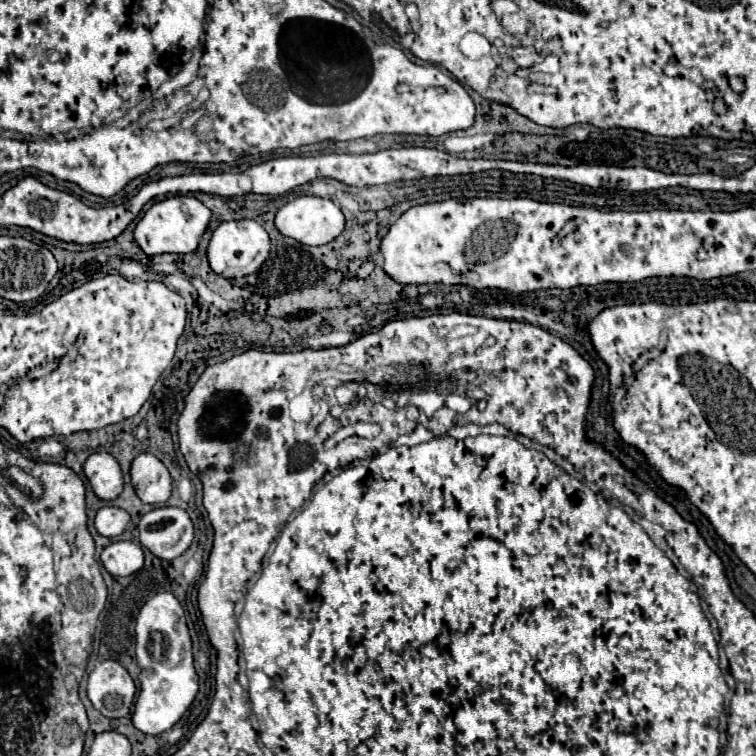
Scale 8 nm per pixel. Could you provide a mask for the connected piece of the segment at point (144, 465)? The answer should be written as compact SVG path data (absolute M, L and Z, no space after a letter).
M138 454L132 460L130 476L138 498L146 504L164 504L172 494L172 478L166 466L152 454Z

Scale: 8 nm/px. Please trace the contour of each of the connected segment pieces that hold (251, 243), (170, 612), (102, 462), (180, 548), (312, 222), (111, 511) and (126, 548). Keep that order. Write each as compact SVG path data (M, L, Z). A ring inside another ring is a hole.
M232 220L222 222L212 232L208 244L208 262L210 268L222 278L242 278L256 272L268 258L268 252L270 252L270 238L260 224L256 224L254 220Z
M172 592L154 594L136 618L136 660L140 666L140 696L132 714L134 726L150 736L172 728L192 704L198 692L198 676L192 660L192 642L184 610Z
M94 452L84 462L84 474L94 490L94 494L102 500L114 500L124 486L122 472L118 462L106 452Z
M160 506L146 512L138 522L138 532L142 546L162 560L180 556L194 538L188 512L174 506Z
M298 196L298 198L290 200L288 204L284 204L282 208L278 208L274 226L278 228L278 232L282 236L288 236L300 244L322 246L322 244L332 242L336 236L340 236L340 232L344 230L344 214L342 214L340 206L336 202L332 202L330 198Z
M104 506L96 512L96 518L94 518L94 524L96 524L96 530L102 534L102 536L108 536L108 538L116 538L124 532L124 528L128 526L130 522L130 516L128 512L124 512L122 508L114 508L114 506Z
M118 540L102 550L100 560L112 576L130 576L144 566L144 552L128 540Z

